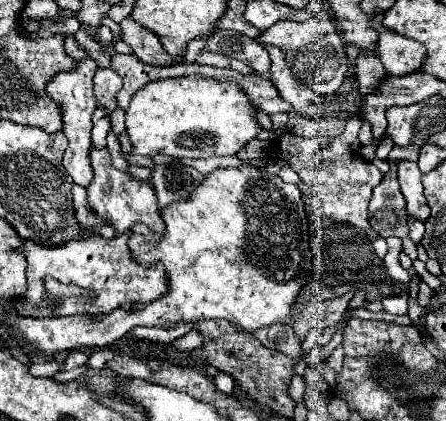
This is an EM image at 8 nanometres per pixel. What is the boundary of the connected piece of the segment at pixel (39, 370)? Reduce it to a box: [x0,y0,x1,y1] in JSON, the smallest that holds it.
[29,361,61,377]

